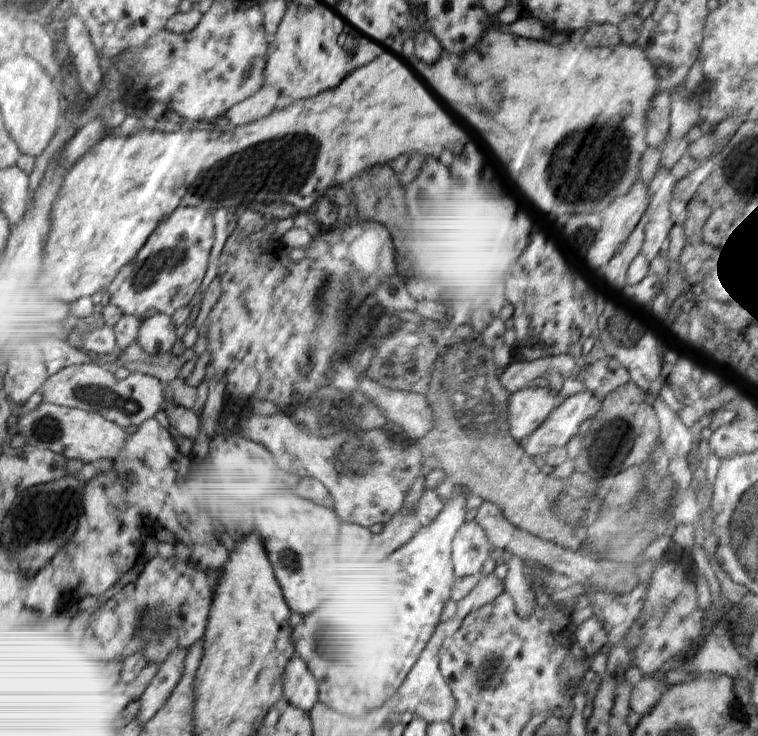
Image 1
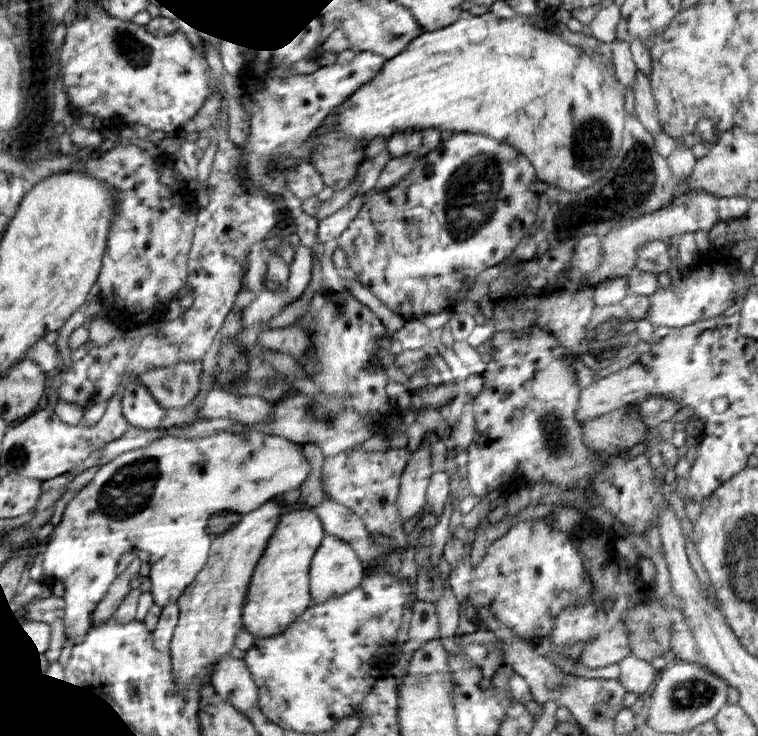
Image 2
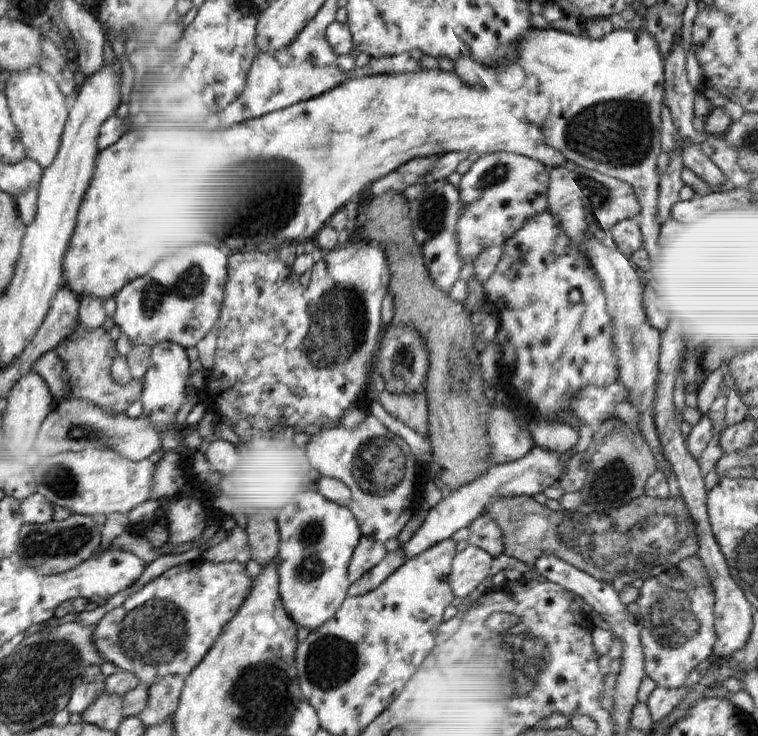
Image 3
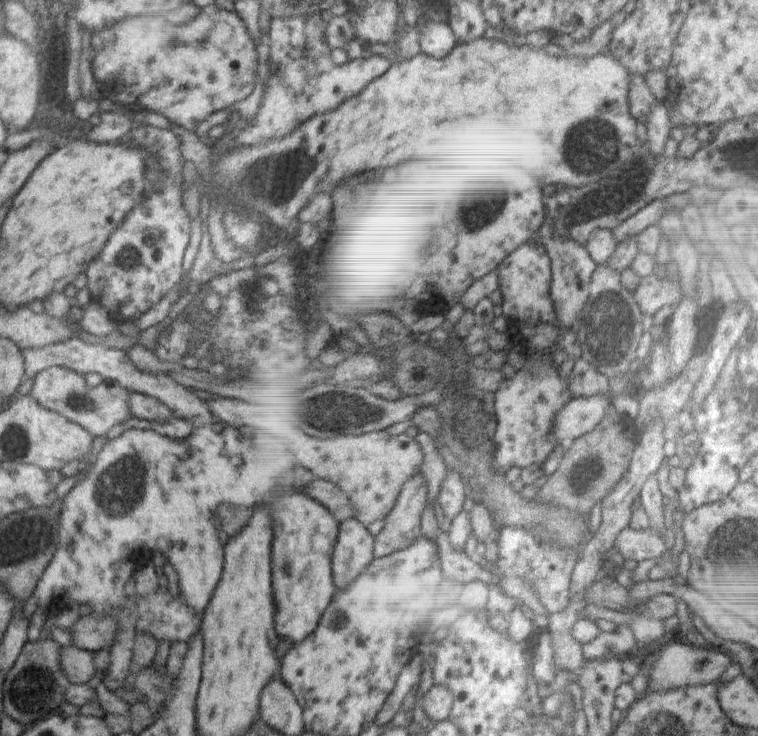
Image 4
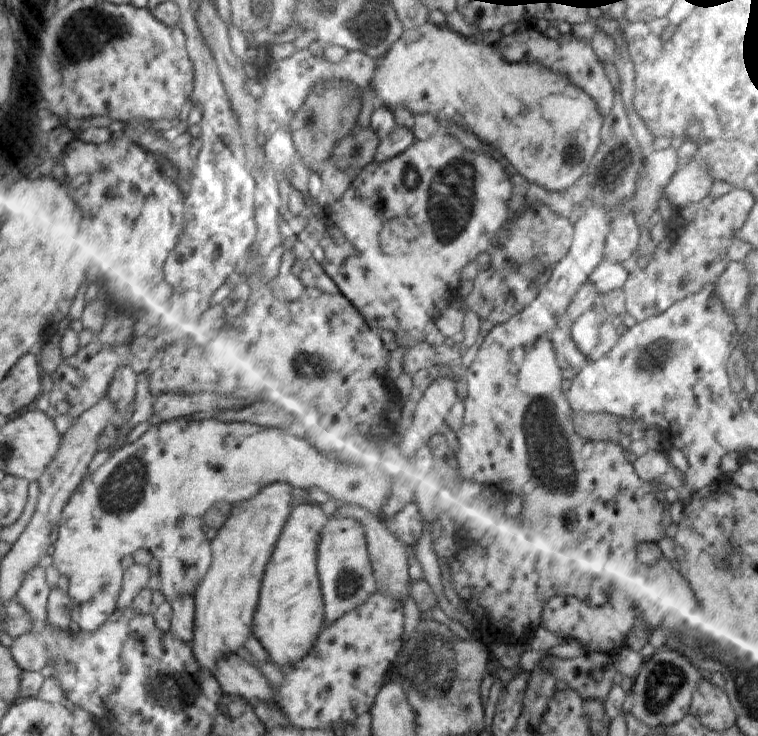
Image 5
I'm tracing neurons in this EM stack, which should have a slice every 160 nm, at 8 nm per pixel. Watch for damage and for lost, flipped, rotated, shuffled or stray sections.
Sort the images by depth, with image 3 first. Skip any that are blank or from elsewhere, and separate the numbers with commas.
3, 1, 4, 2, 5

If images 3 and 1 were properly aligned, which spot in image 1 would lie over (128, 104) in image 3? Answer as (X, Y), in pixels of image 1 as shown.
(131, 98)

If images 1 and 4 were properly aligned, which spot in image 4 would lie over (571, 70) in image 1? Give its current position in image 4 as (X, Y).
(576, 70)

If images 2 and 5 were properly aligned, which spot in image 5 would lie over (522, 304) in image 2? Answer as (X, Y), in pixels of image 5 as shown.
(515, 295)

